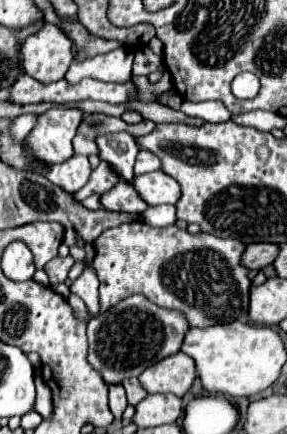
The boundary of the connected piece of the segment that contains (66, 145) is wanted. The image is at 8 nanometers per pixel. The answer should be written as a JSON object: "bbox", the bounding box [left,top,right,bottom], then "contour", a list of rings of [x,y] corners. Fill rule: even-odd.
{"bbox":[28,108,82,164],"contour":[[[52,108],[42,114],[28,136],[28,142],[32,142],[32,154],[40,154],[48,164],[66,162],[74,156],[72,138],[76,136],[80,120],[82,114],[76,108]]]}

